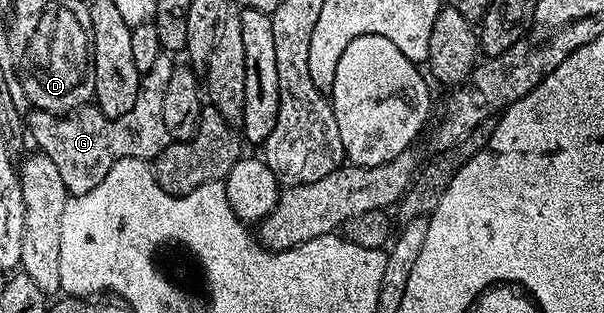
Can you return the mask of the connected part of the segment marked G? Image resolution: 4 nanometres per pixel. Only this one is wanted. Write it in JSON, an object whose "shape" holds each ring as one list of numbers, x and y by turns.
{"shape":[[169,54,156,57,152,69,145,71,142,84,136,97,136,105,124,113,124,117,109,119,100,113,97,105,87,105,73,113,64,115,53,115,50,111,31,110,28,115,28,135,34,138,34,143,41,154,48,158,60,169,60,177,64,177,64,185,71,196,88,193,90,188,100,185,104,177,108,177,108,169,116,165,121,159,145,159,152,161,167,145,171,137,168,129,164,129,164,89,168,89,168,77,172,77,172,69,176,65,175,60]]}

